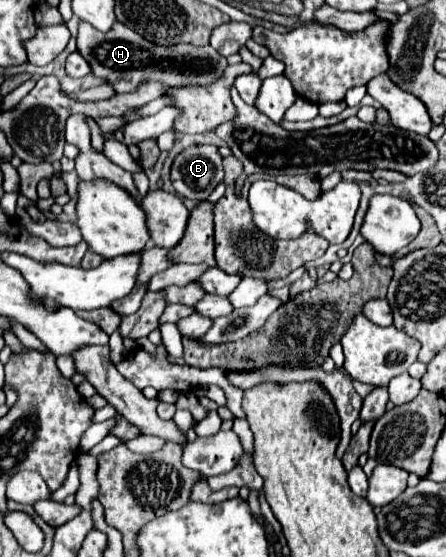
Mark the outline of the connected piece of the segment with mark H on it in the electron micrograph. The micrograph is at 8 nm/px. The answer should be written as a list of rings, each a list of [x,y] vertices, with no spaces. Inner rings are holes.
[[[80,21],[78,25],[78,39],[76,39],[76,51],[88,61],[92,73],[100,79],[106,79],[116,93],[128,93],[134,91],[142,77],[152,77],[158,81],[164,81],[168,87],[180,87],[180,85],[202,85],[212,83],[222,77],[222,71],[226,69],[226,57],[218,55],[210,45],[206,47],[194,47],[194,45],[174,45],[174,47],[160,47],[146,39],[142,39],[136,31],[124,27],[122,23],[114,23],[112,31],[96,31],[86,21]]]

